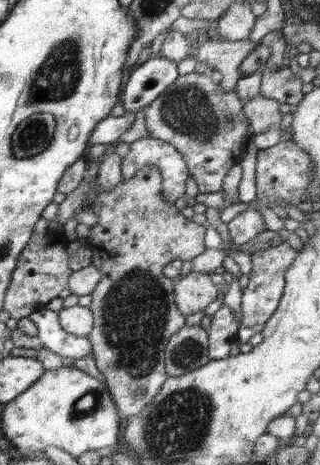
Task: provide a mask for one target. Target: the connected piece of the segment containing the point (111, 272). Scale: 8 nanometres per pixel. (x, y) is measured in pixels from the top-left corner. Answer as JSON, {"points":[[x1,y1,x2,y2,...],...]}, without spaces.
{"points":[[147,165,133,176,133,178,123,179,115,188,109,188,109,190,103,190,99,184,95,183,95,186,87,192,87,198,83,202,83,209,94,213,99,217,99,222,97,226,91,226,91,242,87,241,86,245,89,245,92,250,92,263,99,268,99,271,102,273,102,279,98,283,97,289,91,294,91,311,94,315,94,325,91,334,88,338,93,344,93,356,95,358,96,366,98,370,105,376,105,383,110,391,110,396,115,402,116,407,118,408,118,414,122,417,129,418,130,416,137,415,148,403,151,403,151,400,159,393,159,390,162,389,162,385,167,381,169,377,166,372,166,362,165,362,165,349,167,347,167,342,170,341,184,326,186,326,185,318,186,316,179,311,177,306,177,300,173,297,173,281,171,278,165,277,163,275,163,267,175,259,181,259,182,261,191,260,198,255,201,255,206,251,206,245,204,242,205,232,207,225,201,225,196,223,191,218,188,218,186,215,181,215,175,206,167,201,163,200,163,176,158,170,158,167,154,165]]}

